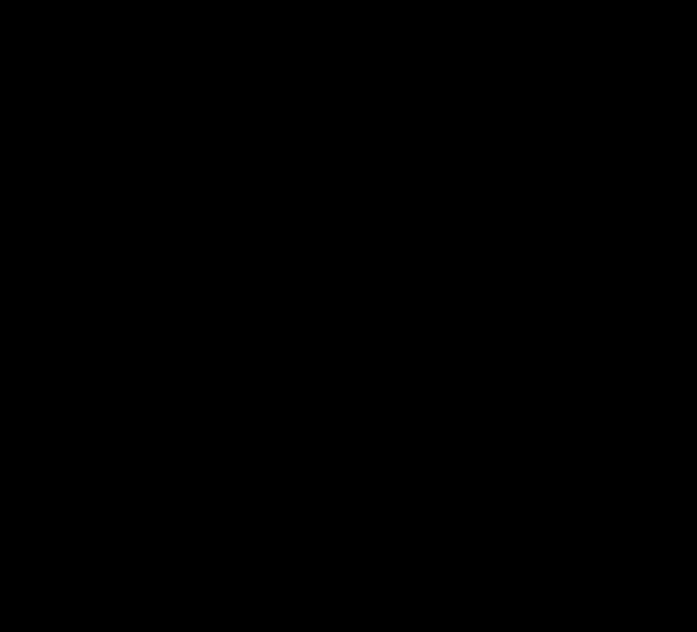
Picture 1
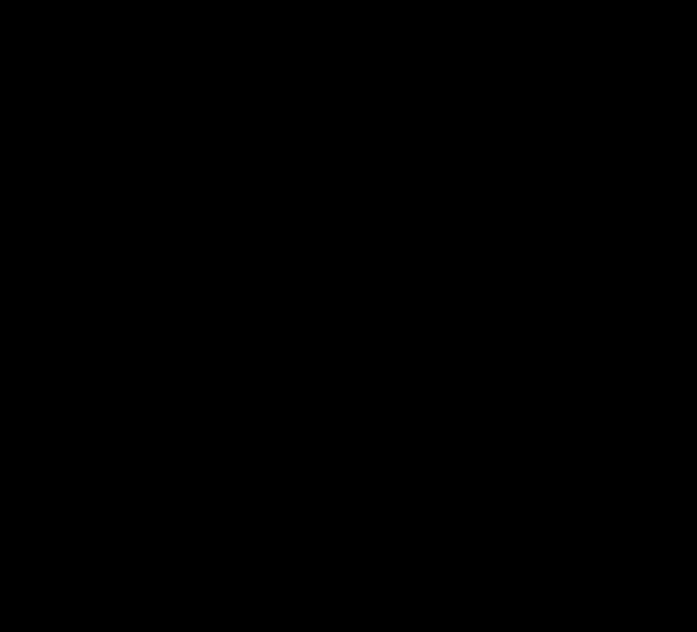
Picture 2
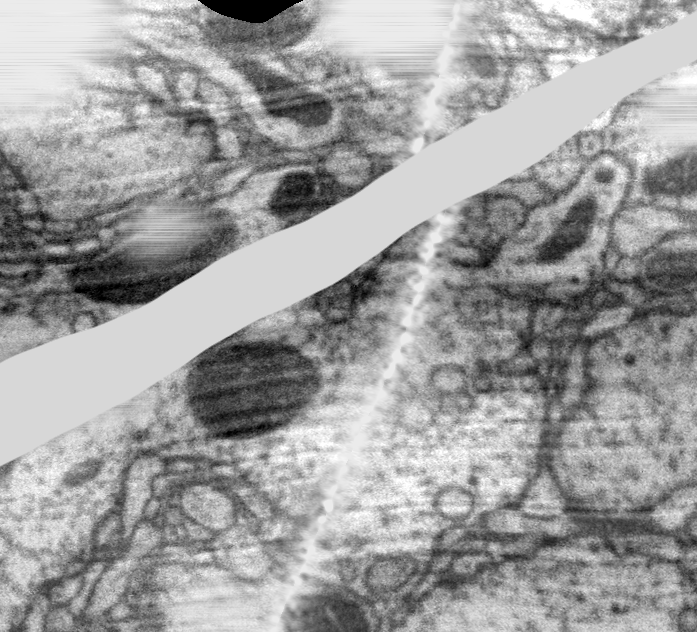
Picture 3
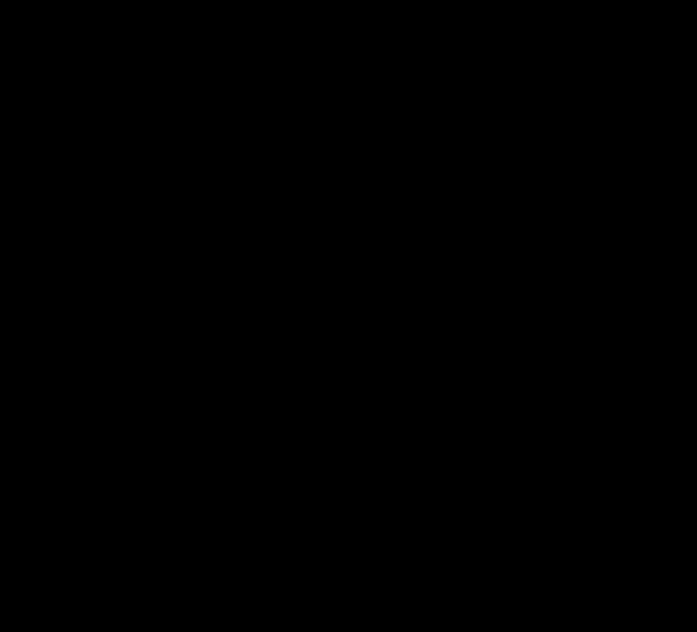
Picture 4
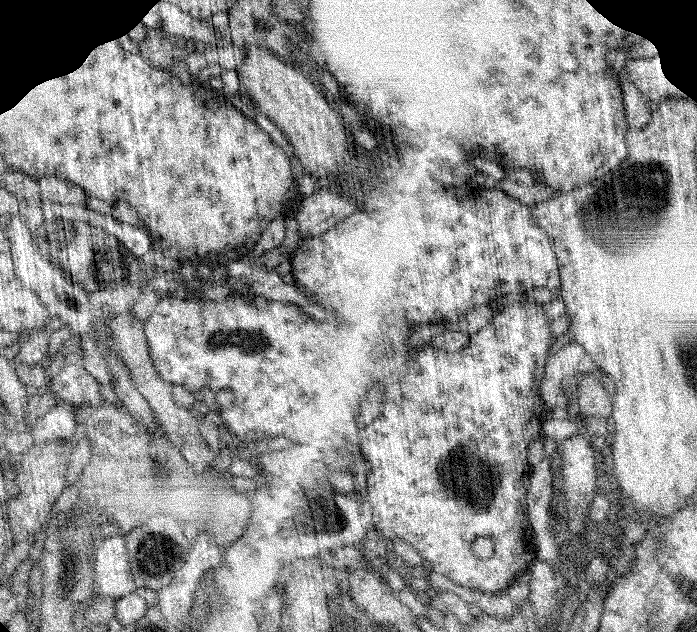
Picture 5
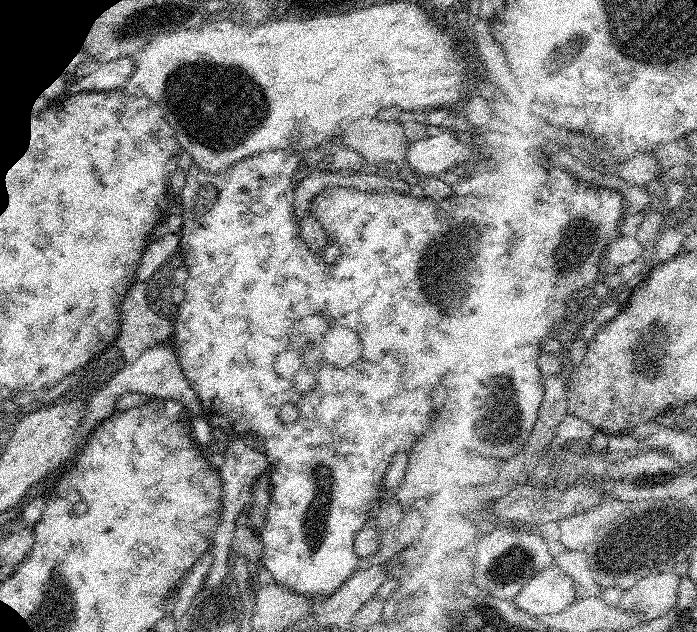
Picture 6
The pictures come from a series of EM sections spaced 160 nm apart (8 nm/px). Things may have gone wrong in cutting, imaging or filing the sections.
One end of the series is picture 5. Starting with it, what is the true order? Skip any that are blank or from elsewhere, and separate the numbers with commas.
5, 6, 3

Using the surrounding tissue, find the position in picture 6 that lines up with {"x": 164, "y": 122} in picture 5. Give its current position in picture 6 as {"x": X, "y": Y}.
{"x": 89, "y": 549}

